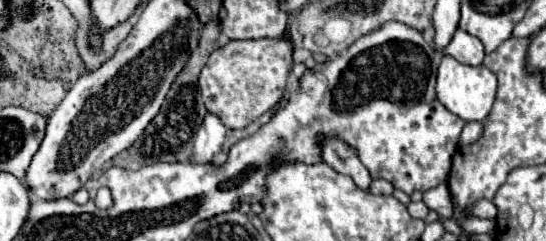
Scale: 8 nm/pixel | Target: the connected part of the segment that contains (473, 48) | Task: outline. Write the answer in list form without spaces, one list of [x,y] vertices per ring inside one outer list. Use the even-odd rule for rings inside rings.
[[[457,29],[453,33],[451,43],[441,53],[451,55],[453,59],[457,59],[459,63],[465,63],[465,65],[481,65],[483,57],[485,57],[481,41],[469,33],[465,33],[463,29]]]

